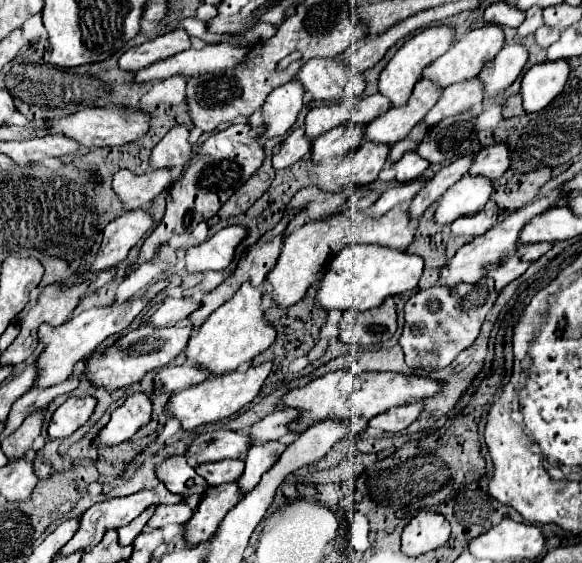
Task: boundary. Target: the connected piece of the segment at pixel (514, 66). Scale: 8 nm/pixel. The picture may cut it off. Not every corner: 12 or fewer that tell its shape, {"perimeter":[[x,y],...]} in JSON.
{"perimeter":[[506,43],[482,69],[486,97],[510,87],[528,47]]}

